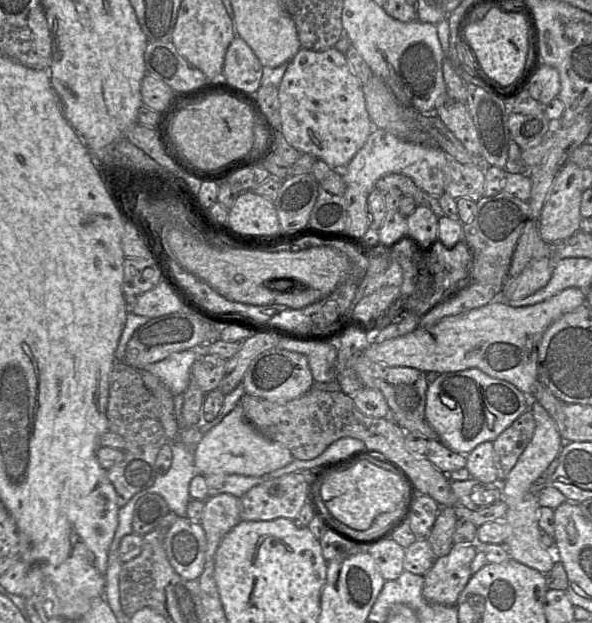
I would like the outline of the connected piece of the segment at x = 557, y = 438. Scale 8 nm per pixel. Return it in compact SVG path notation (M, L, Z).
M528 397L528 411L532 412L535 419L534 435L506 480L502 482L503 500L508 506L505 519L512 528L511 535L502 545L512 559L546 574L553 568L554 563L559 561L559 553L556 545L546 547L540 540L539 508L541 506L538 495L532 495L529 490L550 463L559 456L565 442L553 418L533 397Z

